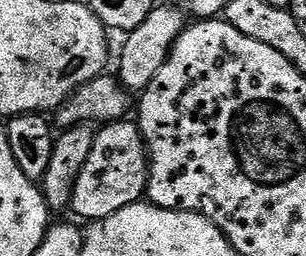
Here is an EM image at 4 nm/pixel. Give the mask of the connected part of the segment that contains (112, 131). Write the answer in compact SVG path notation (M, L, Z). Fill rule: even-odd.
M136 120L116 121L96 130L91 155L78 175L73 188L72 212L77 212L85 223L102 221L123 207L134 205L146 196L149 188L149 151Z

